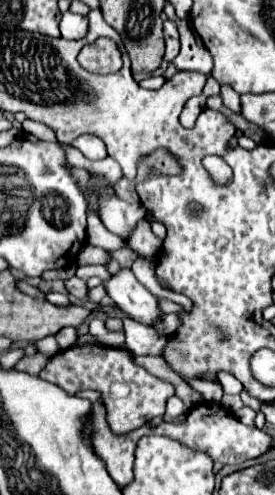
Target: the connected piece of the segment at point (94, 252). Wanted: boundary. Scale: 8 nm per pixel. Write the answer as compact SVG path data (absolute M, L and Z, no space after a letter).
M84 244L84 248L78 254L80 264L104 264L106 260L108 260L108 252L92 244Z

